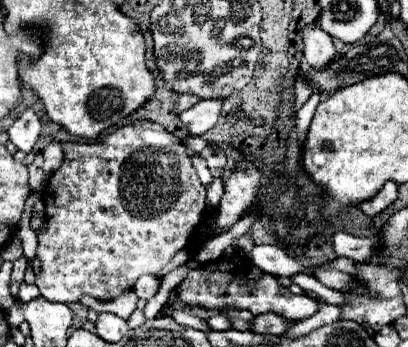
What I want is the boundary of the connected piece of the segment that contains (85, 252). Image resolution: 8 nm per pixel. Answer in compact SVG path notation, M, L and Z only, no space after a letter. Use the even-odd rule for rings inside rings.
M138 120L136 124L124 126L112 134L108 134L104 140L94 142L94 144L80 144L80 142L64 142L62 144L64 150L64 162L62 166L50 176L50 180L46 182L44 188L44 206L46 206L46 230L38 236L38 248L36 248L36 258L42 262L42 270L36 276L36 286L40 288L40 294L48 300L48 302L62 302L62 304L70 304L70 302L80 302L82 294L90 294L96 300L108 300L118 296L120 292L132 288L136 284L136 280L142 274L158 274L170 260L172 256L186 248L192 242L192 236L196 232L196 226L202 222L202 218L206 216L206 188L200 184L198 174L192 166L190 160L190 150L182 146L182 142L170 134L168 130L164 130L160 124L150 122L150 120Z

